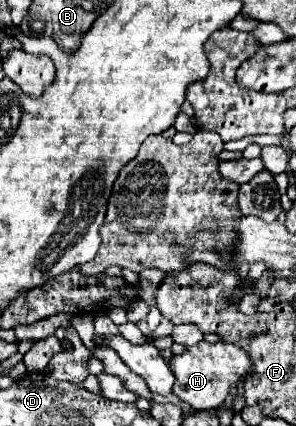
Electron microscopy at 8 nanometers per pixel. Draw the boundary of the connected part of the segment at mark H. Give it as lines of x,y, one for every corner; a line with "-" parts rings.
201,340
199,344
187,348
183,354
173,356
171,360
171,372
175,374
175,396
179,396
183,402
193,406
195,410
215,410
219,408
229,392
237,388
253,370
253,364
249,356
229,342
217,342
209,344

